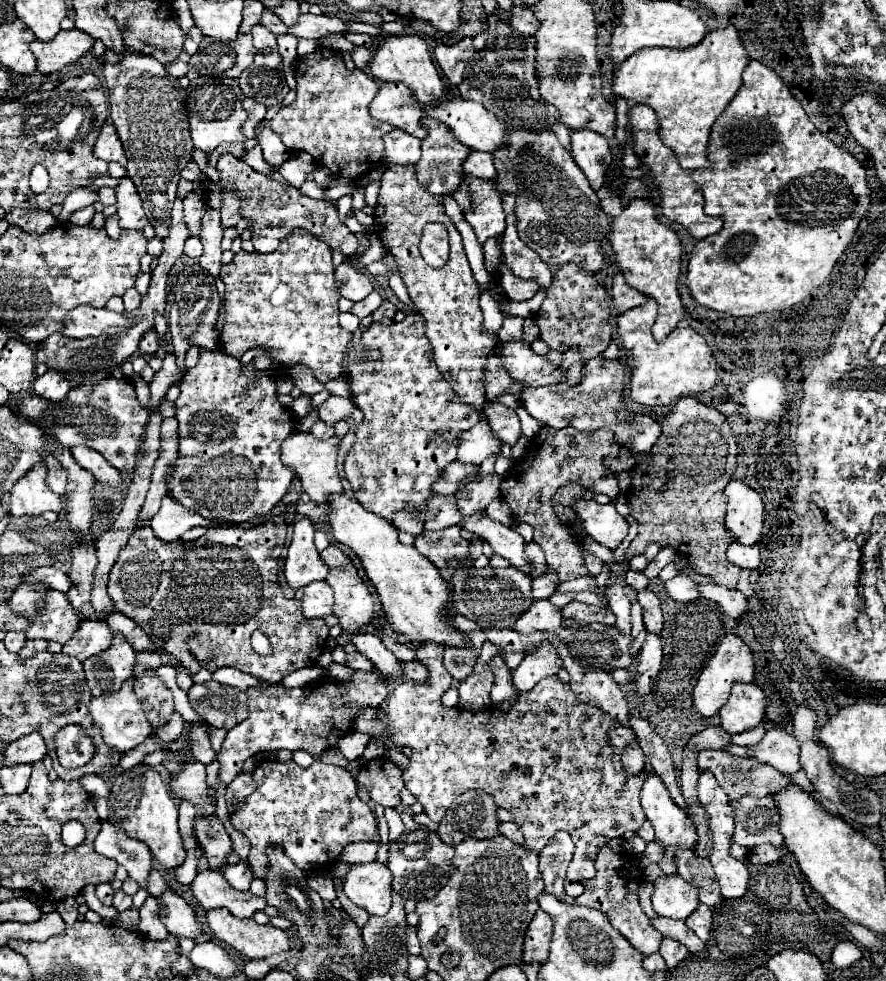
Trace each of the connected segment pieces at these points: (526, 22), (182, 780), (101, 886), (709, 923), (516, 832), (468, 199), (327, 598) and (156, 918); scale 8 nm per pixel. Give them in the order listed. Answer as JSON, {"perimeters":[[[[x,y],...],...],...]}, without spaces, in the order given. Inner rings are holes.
{"perimeters":[[[[526,3],[524,5],[516,5],[512,9],[510,23],[520,35],[534,35],[538,31],[538,27],[540,27],[540,21],[534,17],[532,9]]],[[[186,763],[184,771],[180,775],[176,775],[170,781],[170,789],[176,797],[180,799],[188,799],[196,805],[198,813],[208,815],[208,811],[212,811],[210,801],[206,799],[206,765],[204,763]]],[[[98,883],[98,885],[96,885],[96,897],[98,897],[104,905],[110,905],[110,903],[112,903],[112,897],[114,897],[114,889],[110,887],[110,883]]],[[[698,905],[698,909],[686,919],[686,925],[706,943],[710,937],[712,937],[712,927],[714,927],[714,921],[712,921],[714,913],[710,907],[706,905]]],[[[500,823],[500,833],[508,839],[512,839],[516,845],[524,845],[526,847],[526,839],[522,837],[522,831],[516,823]]],[[[464,175],[464,181],[458,191],[452,193],[452,199],[460,205],[460,209],[472,209],[472,195],[470,195],[470,179],[472,175]]],[[[314,581],[304,587],[302,613],[306,617],[326,617],[332,607],[332,591],[326,581]]],[[[150,895],[144,905],[140,907],[140,925],[138,925],[138,931],[152,939],[152,941],[162,941],[168,937],[168,931],[160,919],[160,909],[162,909],[162,903],[160,903],[160,897],[154,897]]]]}

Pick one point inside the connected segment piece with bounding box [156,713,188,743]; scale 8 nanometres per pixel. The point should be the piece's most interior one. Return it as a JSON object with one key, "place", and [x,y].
{"place":[176,726]}

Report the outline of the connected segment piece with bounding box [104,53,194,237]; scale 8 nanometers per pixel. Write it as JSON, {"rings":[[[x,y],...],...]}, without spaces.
{"rings":[[[128,53],[120,65],[104,65],[104,79],[108,85],[110,117],[128,157],[128,177],[138,189],[148,221],[154,225],[156,235],[166,237],[180,171],[192,161],[194,153],[184,109],[186,89],[180,87],[178,79],[172,77],[166,67],[160,65],[160,61],[152,61],[152,57],[140,57],[140,53]]]}

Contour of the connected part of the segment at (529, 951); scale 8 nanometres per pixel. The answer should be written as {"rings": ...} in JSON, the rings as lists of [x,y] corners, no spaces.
{"rings":[[[538,909],[526,931],[524,957],[522,957],[524,963],[532,963],[532,961],[544,963],[548,959],[550,941],[552,941],[552,917],[542,909]]]}

